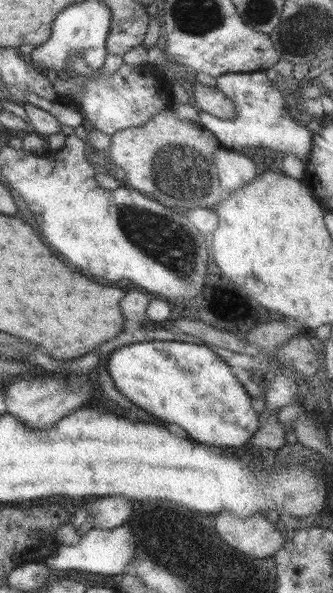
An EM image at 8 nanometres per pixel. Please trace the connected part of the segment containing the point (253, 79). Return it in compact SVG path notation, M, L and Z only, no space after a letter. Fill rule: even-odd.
M264 71L226 73L215 78L219 90L234 105L234 116L223 119L205 112L198 113L198 123L210 131L224 149L237 151L244 146L270 148L292 154L304 164L311 153L313 133L302 121L294 121L286 109L284 91L264 74Z

